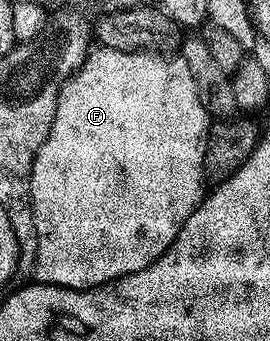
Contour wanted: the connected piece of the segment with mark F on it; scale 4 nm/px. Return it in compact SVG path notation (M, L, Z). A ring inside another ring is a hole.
M98 49L90 54L87 62L59 90L57 113L49 129L49 137L41 145L31 166L31 212L35 222L35 275L40 283L68 287L74 291L88 291L91 287L102 287L129 273L145 269L177 237L181 225L199 206L204 194L205 172L203 154L207 148L209 116L197 97L197 85L193 85L193 73L189 73L187 60L182 57L168 57L163 53L146 51L112 51Z

